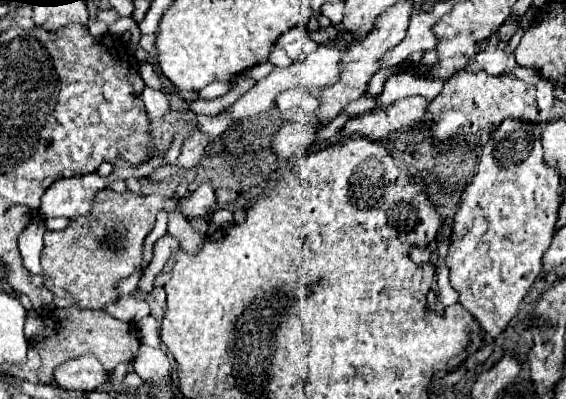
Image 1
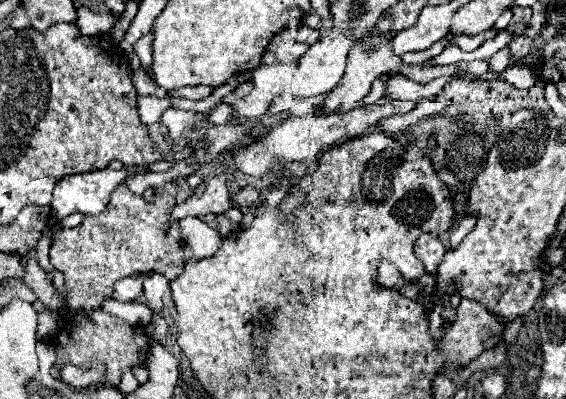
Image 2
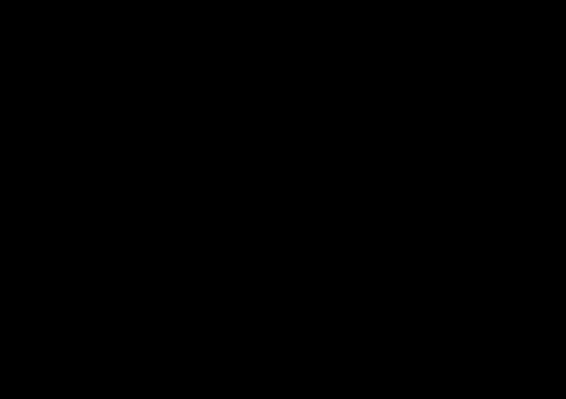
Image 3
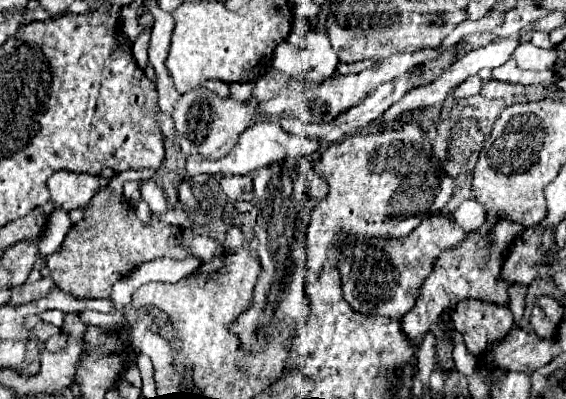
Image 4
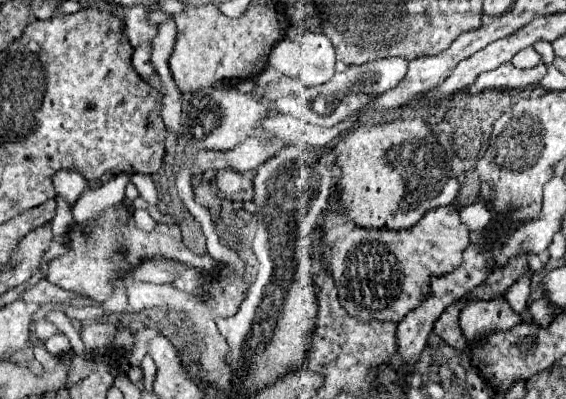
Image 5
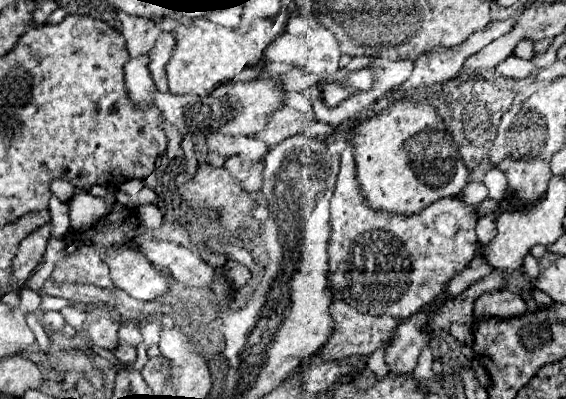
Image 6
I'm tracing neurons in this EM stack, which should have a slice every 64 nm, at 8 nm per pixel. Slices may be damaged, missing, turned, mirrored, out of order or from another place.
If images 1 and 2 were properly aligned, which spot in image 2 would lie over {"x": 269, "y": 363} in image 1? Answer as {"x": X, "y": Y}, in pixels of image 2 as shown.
{"x": 278, "y": 361}

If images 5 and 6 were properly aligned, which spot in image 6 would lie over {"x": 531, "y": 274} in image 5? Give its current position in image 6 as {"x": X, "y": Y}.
{"x": 537, "y": 267}

